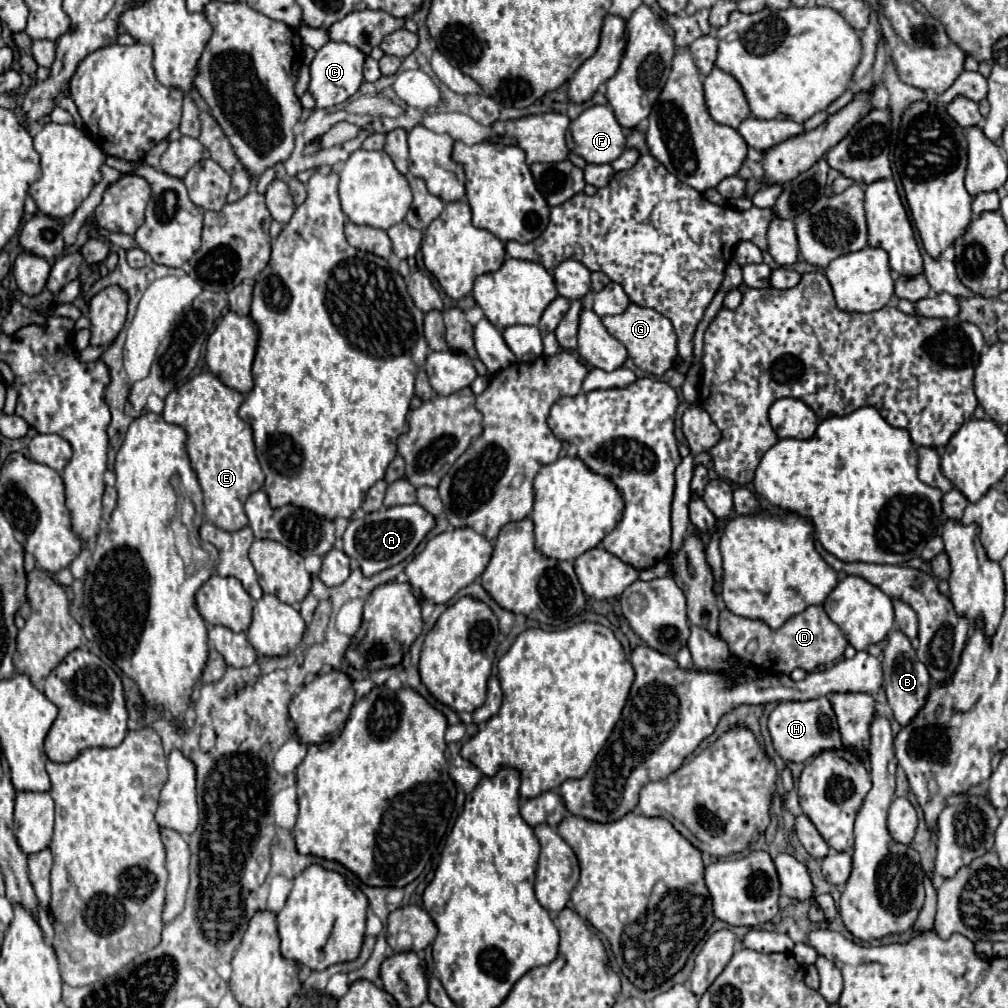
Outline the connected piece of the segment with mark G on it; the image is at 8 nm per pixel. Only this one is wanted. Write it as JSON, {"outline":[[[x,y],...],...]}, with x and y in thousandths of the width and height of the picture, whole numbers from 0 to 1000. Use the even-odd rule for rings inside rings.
{"outline":[[[625,303],[621,311],[609,313],[609,314],[599,314],[597,320],[603,326],[603,330],[607,334],[611,334],[623,346],[623,354],[637,368],[641,368],[649,374],[657,374],[669,362],[669,358],[673,354],[673,342],[671,342],[673,334],[667,324],[667,318],[661,316],[659,313],[655,313],[653,309],[635,305],[635,303]]]}

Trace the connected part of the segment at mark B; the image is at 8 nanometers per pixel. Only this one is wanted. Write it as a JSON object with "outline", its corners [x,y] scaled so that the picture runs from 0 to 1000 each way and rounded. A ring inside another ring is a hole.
{"outline":[[[885,626],[881,630],[881,642],[877,644],[875,664],[877,664],[877,674],[879,674],[877,684],[879,684],[879,691],[881,691],[881,697],[885,701],[887,713],[895,721],[899,721],[909,711],[909,705],[913,705],[913,701],[917,701],[917,693],[921,693],[923,670],[921,670],[917,658],[911,656],[907,642],[903,640],[903,636],[901,636],[901,632],[897,628]]]}

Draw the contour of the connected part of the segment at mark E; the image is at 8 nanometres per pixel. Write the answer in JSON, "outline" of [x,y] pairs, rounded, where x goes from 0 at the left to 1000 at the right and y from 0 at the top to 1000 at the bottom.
{"outline":[[[204,368],[192,372],[183,382],[169,388],[161,410],[165,420],[179,422],[187,430],[185,443],[190,465],[194,467],[202,489],[204,517],[228,529],[246,521],[242,499],[252,487],[262,483],[262,469],[254,453],[250,424],[246,418],[236,414],[236,404],[240,398],[242,392],[238,388],[224,384],[214,372]]]}

